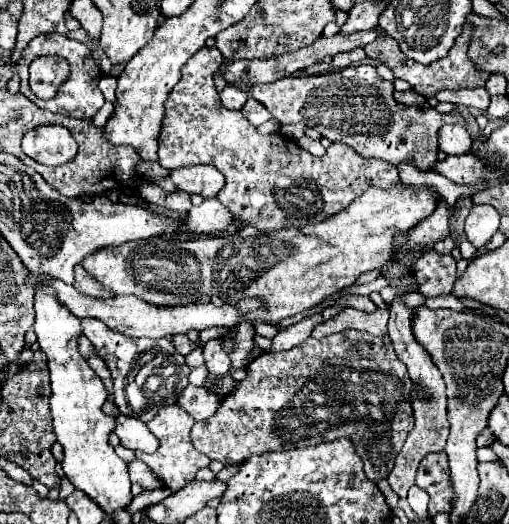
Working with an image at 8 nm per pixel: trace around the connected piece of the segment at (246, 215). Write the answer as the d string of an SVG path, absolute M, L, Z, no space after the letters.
M202 47L182 67L180 81L168 93L158 137L162 167L214 165L226 177L226 185L217 195L218 201L240 215L240 219L248 219L260 229L320 223L348 207L370 187L392 189L398 185L398 171L394 165L378 159L364 159L346 145L332 143L322 157L314 157L280 133L260 135L240 111L222 106L212 79L222 59L216 47Z

